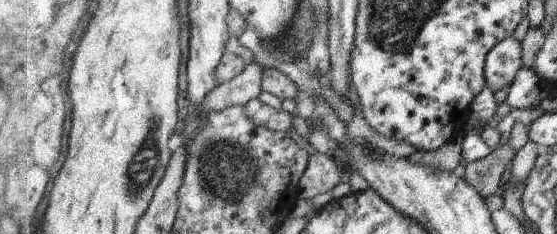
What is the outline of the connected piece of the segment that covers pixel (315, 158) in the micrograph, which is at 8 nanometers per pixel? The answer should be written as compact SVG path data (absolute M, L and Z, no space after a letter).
M316 152L309 155L308 162L299 180L298 198L311 200L318 194L332 190L342 180L340 167L334 163L331 154Z

